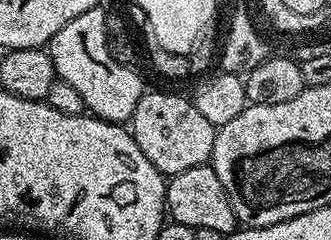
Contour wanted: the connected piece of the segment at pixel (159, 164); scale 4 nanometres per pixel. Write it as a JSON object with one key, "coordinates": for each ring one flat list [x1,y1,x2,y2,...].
{"coordinates":[[156,90,144,93,138,100,138,108,134,108,130,119,130,133,134,141,138,144,138,148,142,148,142,156,146,156,146,160,150,160,150,164,154,164,154,168,158,168,158,172,165,176,171,176,178,172,186,172,186,168,194,168,195,166,203,166,211,159,212,149,214,148,214,140,216,139,217,127,210,124,210,120,206,120,206,116,202,116,202,112,198,112,195,101,191,97,183,98,180,94,167,94,164,90]]}

